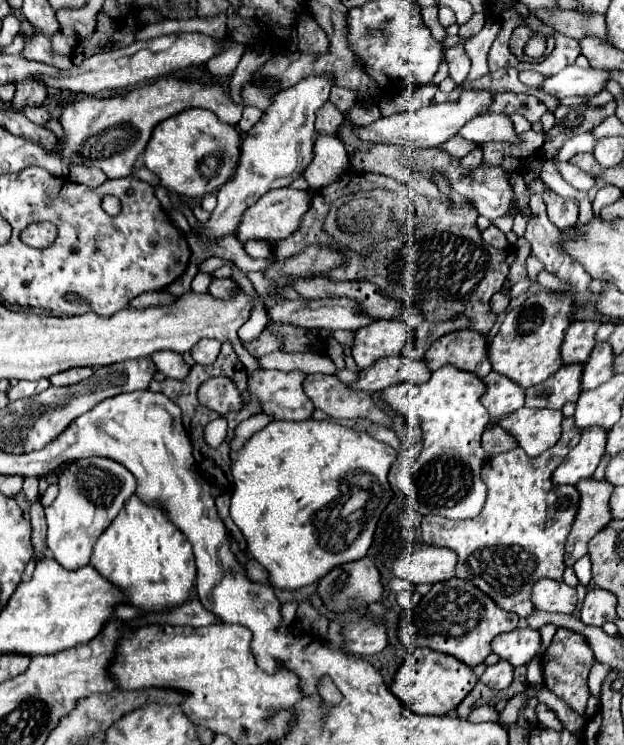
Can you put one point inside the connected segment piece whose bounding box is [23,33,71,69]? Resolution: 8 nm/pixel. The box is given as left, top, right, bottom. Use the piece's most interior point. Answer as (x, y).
(37, 47)

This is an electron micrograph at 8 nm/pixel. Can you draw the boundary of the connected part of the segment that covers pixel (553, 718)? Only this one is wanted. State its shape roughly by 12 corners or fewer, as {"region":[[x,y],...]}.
{"region":[[545,703],[537,705],[539,725],[565,729],[563,721]]}

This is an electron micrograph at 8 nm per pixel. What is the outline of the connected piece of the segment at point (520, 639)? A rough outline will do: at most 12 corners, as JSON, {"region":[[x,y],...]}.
{"region":[[517,627],[491,641],[493,653],[513,667],[541,649],[541,633]]}

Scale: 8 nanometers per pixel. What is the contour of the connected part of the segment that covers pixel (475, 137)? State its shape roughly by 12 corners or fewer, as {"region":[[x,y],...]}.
{"region":[[483,113],[459,135],[475,143],[521,143],[511,117]]}

